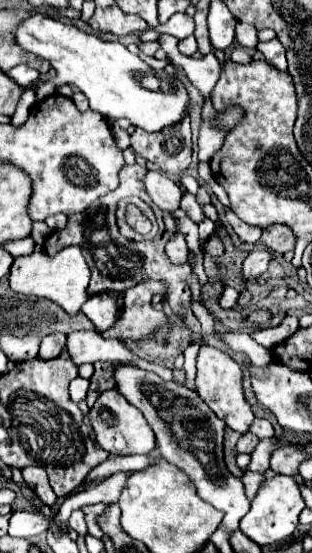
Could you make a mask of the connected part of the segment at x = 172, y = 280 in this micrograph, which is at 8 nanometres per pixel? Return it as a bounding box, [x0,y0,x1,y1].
[44,163,192,299]

